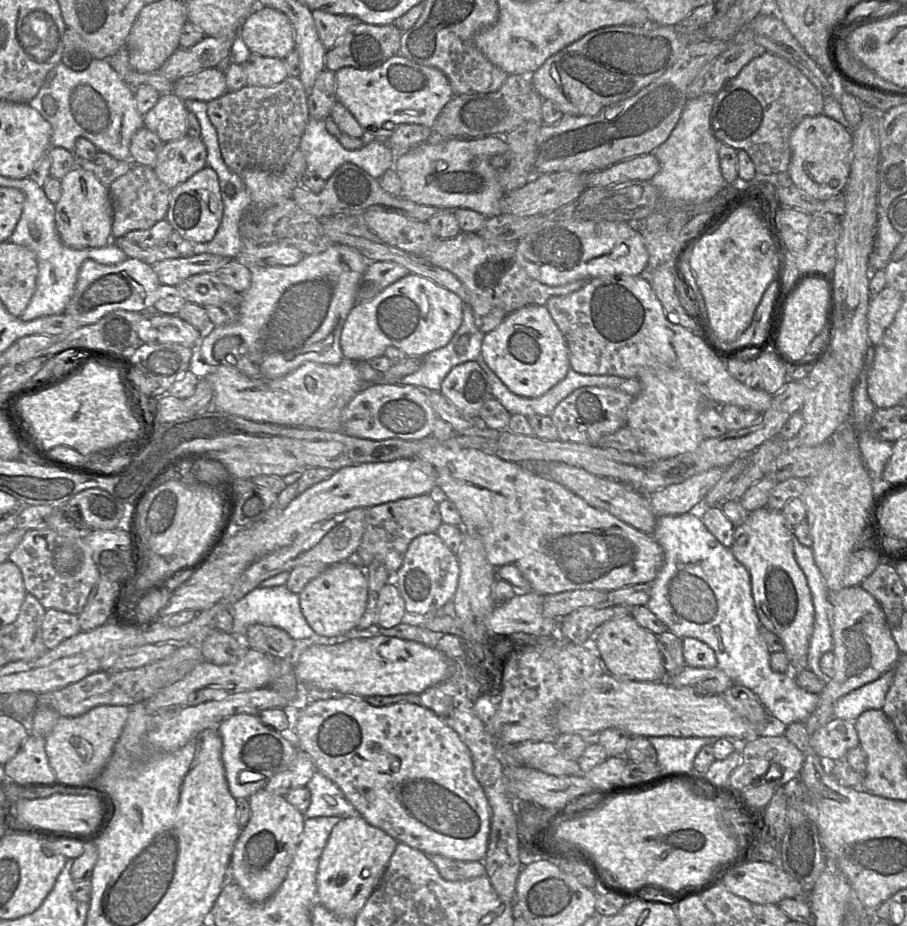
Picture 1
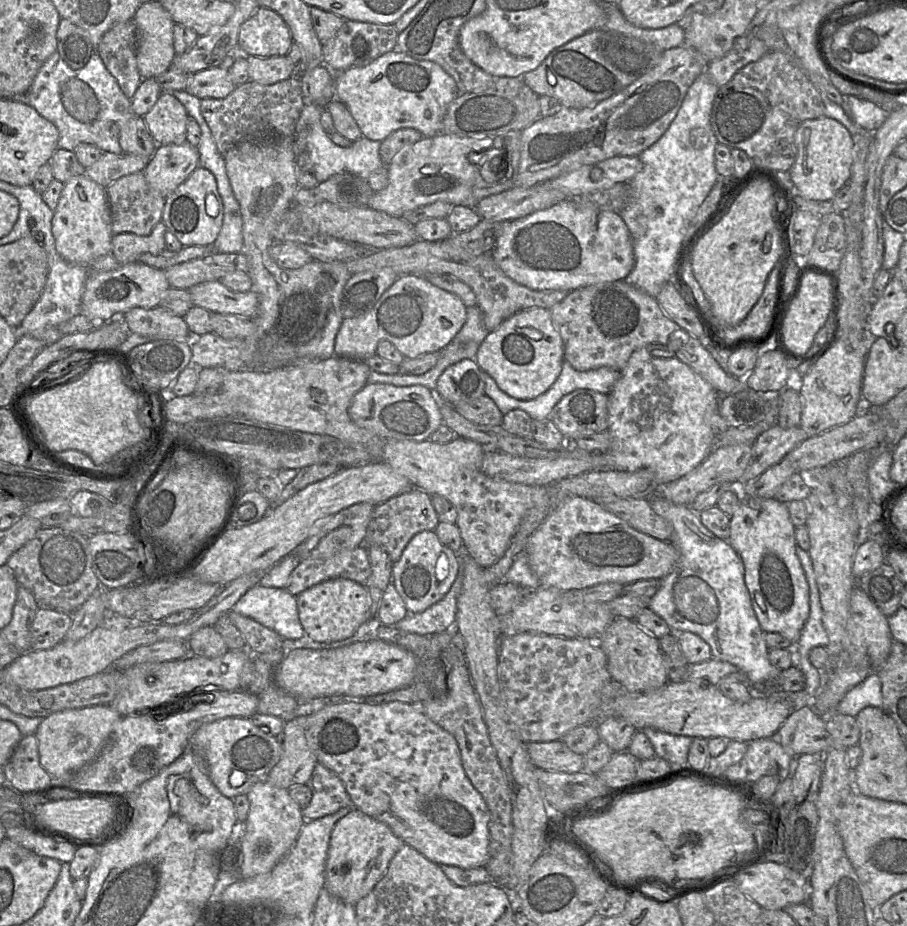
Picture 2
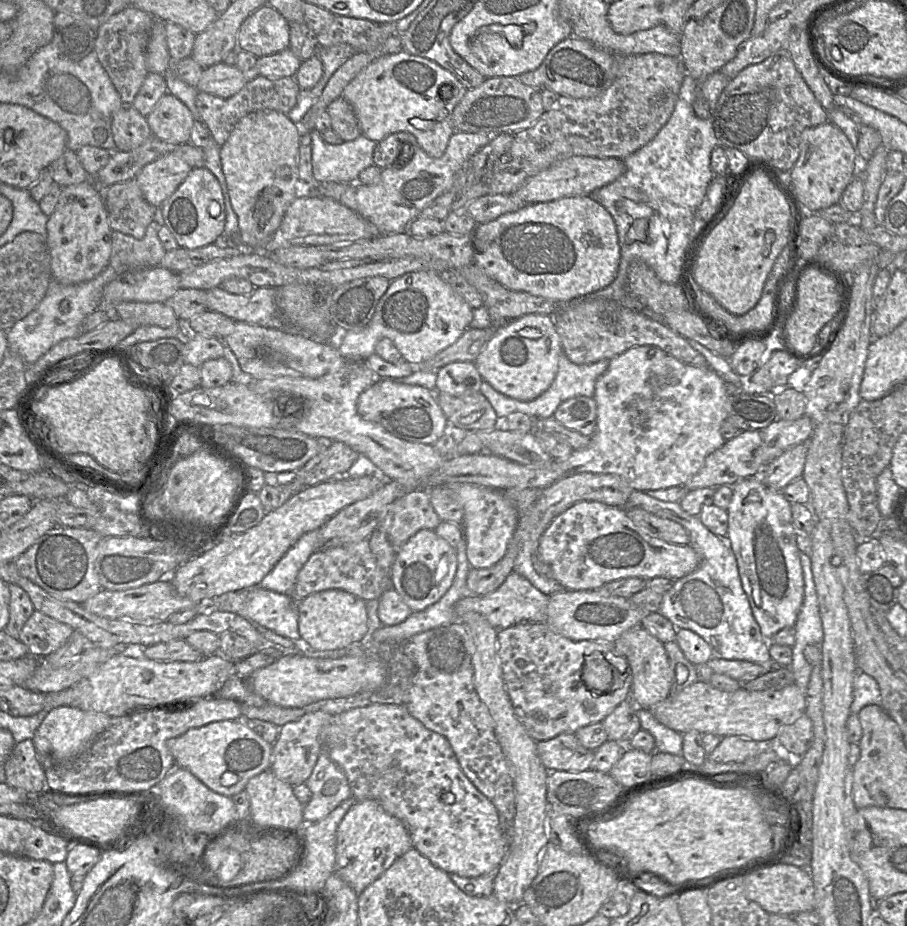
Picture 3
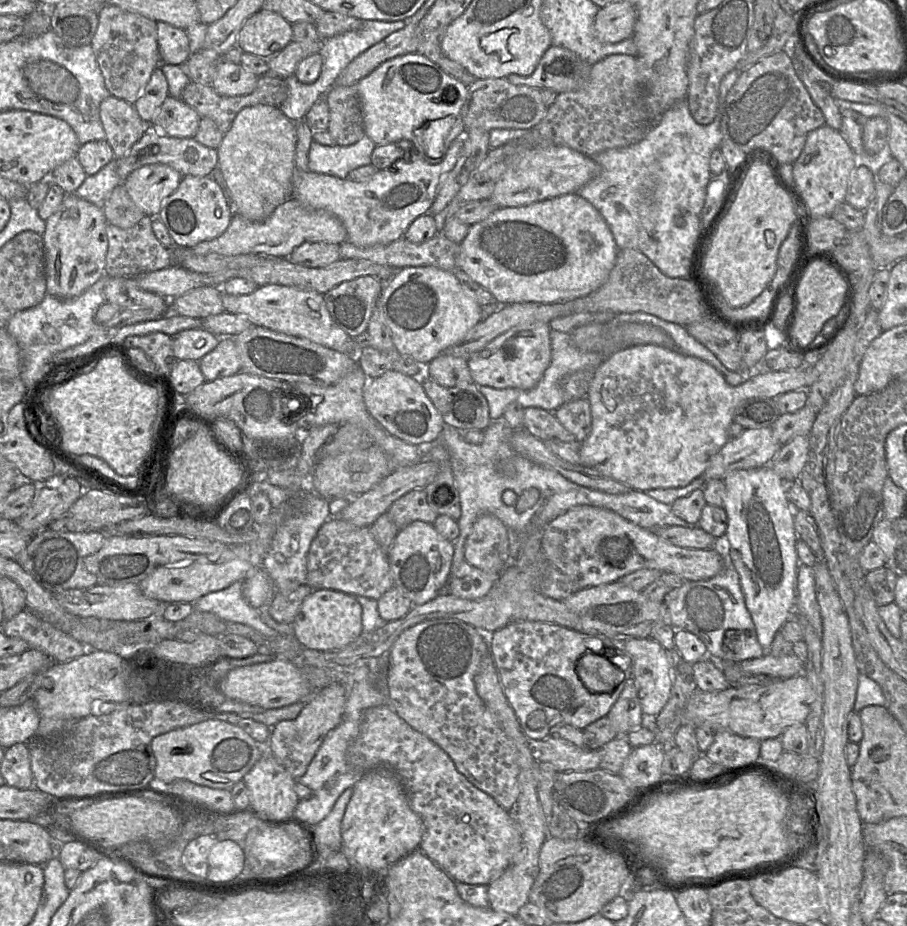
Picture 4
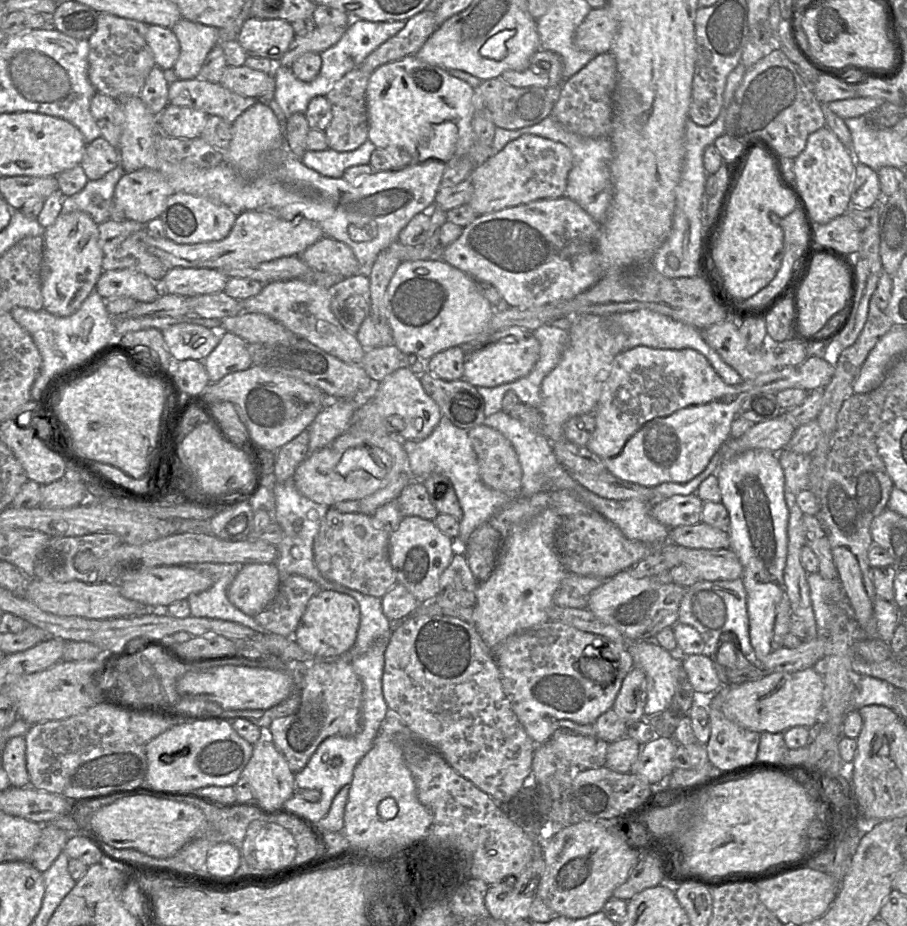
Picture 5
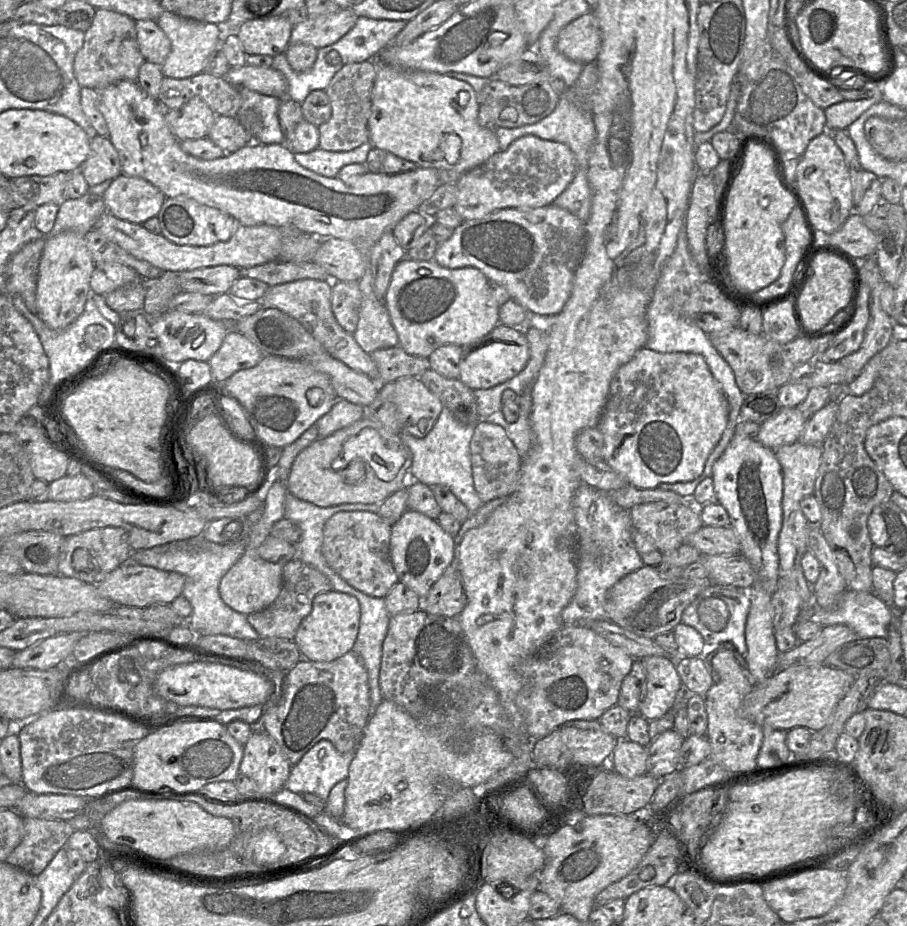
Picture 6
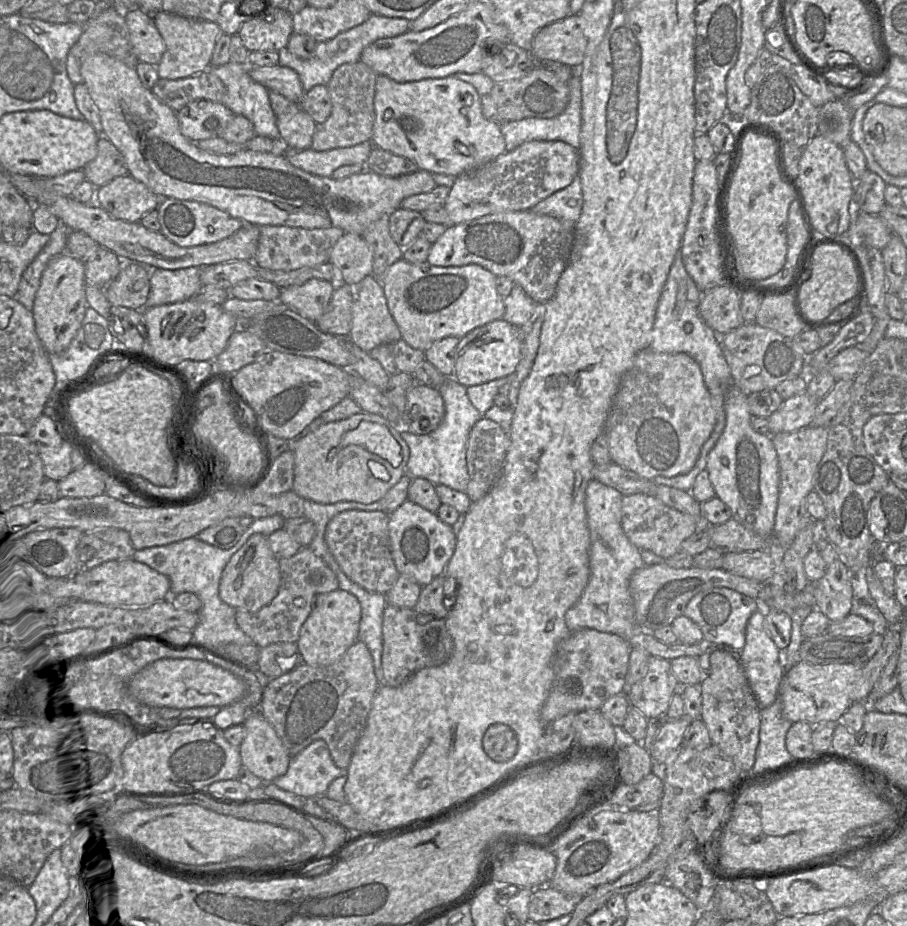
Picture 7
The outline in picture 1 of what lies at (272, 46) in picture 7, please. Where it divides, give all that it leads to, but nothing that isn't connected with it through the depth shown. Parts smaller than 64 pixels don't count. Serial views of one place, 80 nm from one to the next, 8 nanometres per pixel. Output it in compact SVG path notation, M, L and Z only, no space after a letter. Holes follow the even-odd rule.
M258 6L242 23L240 47L268 58L285 59L295 49L295 35L288 17L279 10Z

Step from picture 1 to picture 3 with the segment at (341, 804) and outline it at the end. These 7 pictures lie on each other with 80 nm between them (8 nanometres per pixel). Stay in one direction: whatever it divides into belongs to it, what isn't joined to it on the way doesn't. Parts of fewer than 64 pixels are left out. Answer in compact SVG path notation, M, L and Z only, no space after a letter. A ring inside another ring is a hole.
M321 751L316 764L304 783L312 793L310 801L303 806L303 826L324 819L340 803L351 797L351 788L344 771L330 757Z

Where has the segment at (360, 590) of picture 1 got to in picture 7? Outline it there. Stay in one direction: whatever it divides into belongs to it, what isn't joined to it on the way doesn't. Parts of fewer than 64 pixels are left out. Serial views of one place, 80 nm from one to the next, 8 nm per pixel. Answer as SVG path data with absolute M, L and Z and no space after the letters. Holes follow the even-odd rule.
M339 588L315 595L312 611L303 623L297 641L302 663L329 666L338 661L358 639L360 620L361 604L352 593Z

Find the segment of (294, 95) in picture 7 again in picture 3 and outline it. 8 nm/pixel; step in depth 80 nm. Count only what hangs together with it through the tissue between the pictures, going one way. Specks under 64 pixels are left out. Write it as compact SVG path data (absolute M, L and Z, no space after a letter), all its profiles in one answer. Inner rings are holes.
M220 62L204 69L195 88L198 92L229 98L238 93L247 82L236 65L230 66Z

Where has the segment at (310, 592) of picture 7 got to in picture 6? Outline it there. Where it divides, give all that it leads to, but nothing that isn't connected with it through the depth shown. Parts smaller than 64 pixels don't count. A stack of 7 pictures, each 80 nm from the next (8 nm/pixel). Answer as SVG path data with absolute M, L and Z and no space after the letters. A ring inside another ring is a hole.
M291 559L282 566L282 588L278 597L267 608L248 615L248 622L260 637L294 640L302 620L312 610L314 597L330 590L333 590L332 584L323 573L298 559Z

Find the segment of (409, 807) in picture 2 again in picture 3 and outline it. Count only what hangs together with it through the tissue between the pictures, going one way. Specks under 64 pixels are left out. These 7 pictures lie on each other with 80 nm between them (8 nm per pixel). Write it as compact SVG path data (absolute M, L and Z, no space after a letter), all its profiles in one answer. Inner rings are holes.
M369 704L353 708L342 713L332 715L320 732L320 752L324 751L346 774L351 796L356 801L372 800L377 802L387 813L399 819L408 831L412 845L422 855L427 857L433 865L448 874L457 874L472 878L480 875L494 873L508 853L508 829L505 829L493 803L482 794L463 773L455 753L448 740L440 734L427 729L420 721L415 719L403 705L397 704Z

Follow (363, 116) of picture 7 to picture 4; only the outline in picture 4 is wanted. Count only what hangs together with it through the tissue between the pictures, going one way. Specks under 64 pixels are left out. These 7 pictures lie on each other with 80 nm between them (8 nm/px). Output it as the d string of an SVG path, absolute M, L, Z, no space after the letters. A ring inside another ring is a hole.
M334 85L325 95L330 112L327 131L336 145L349 146L364 135L363 112L357 85Z

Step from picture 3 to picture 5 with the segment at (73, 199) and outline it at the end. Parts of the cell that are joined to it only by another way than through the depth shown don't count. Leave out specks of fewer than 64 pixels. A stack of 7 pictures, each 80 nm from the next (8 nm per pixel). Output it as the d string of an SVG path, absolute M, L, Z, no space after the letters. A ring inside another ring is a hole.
M85 212L60 213L55 222L45 228L43 239L43 308L57 316L70 316L95 290L97 281L104 271L98 224Z

